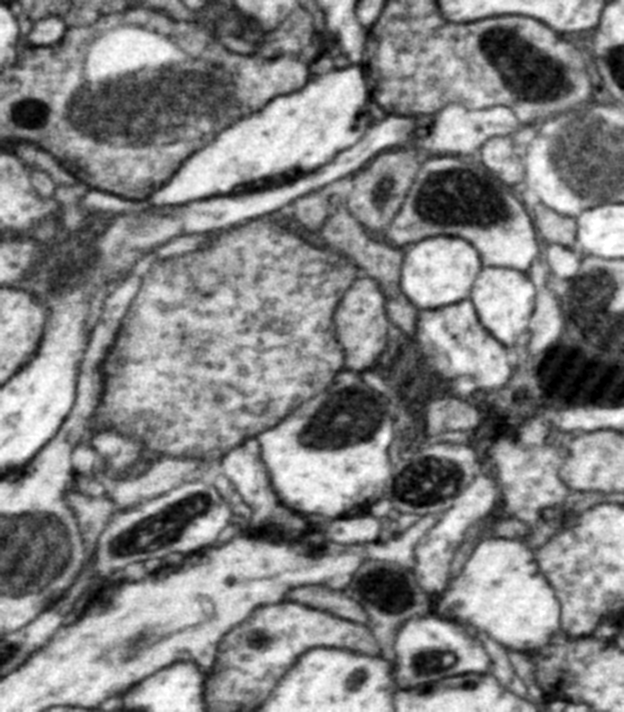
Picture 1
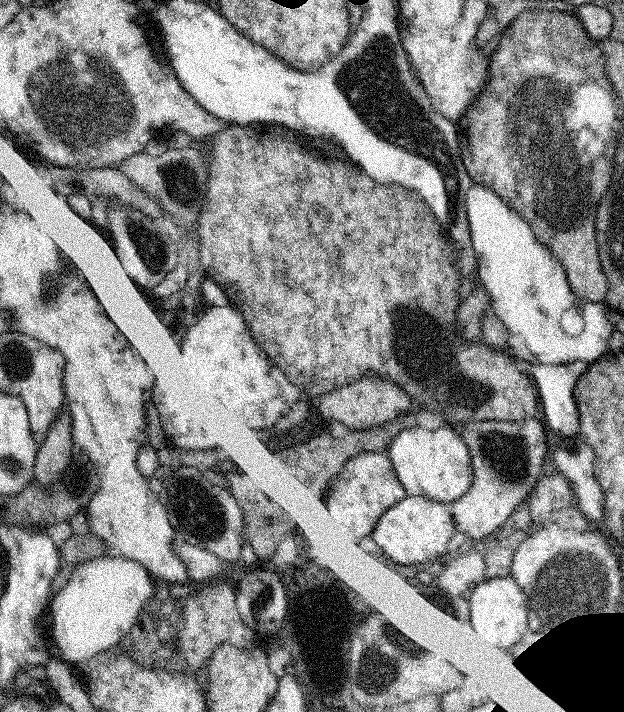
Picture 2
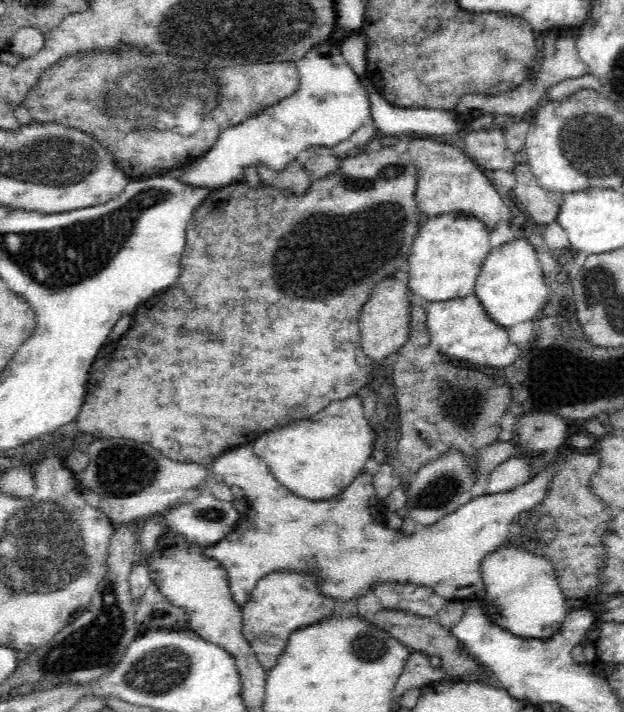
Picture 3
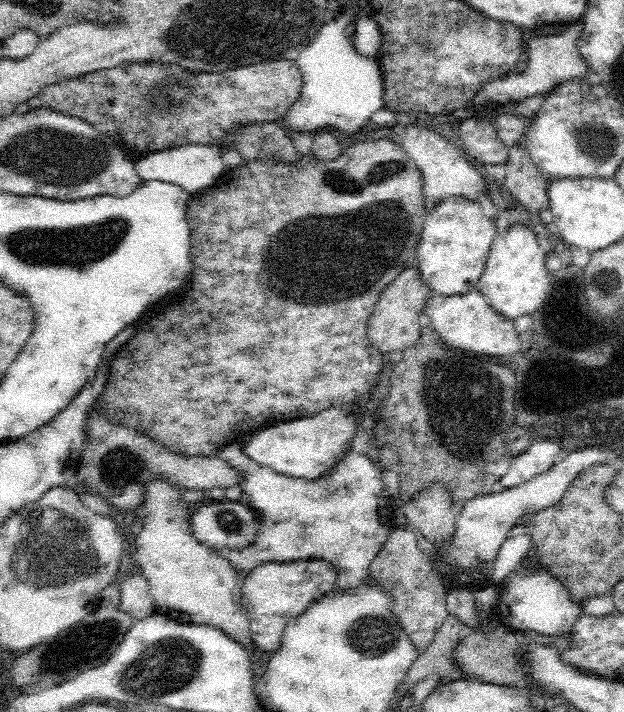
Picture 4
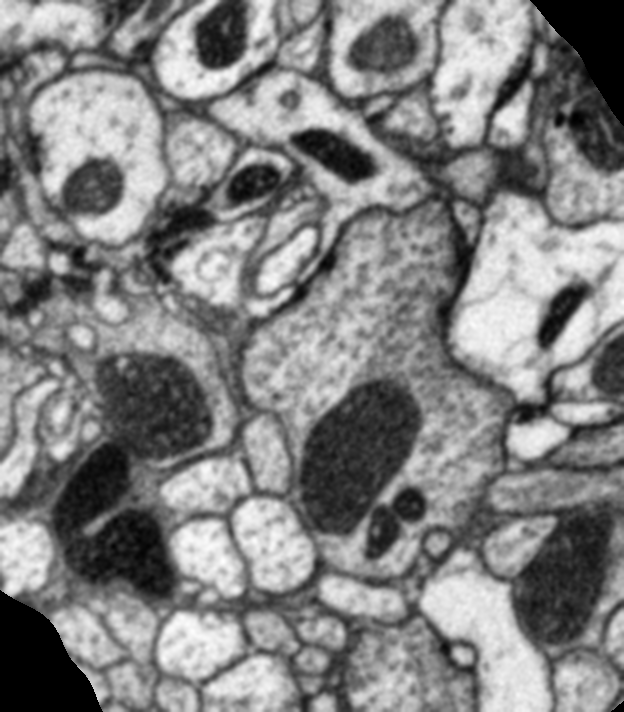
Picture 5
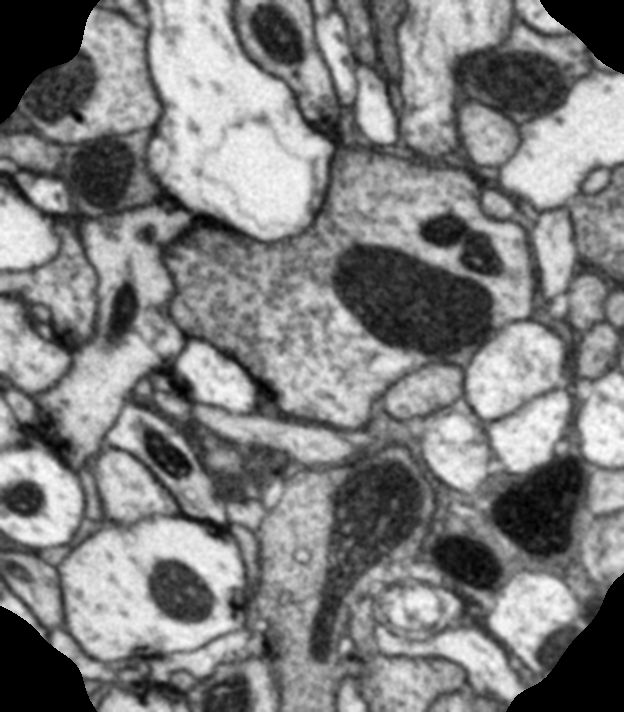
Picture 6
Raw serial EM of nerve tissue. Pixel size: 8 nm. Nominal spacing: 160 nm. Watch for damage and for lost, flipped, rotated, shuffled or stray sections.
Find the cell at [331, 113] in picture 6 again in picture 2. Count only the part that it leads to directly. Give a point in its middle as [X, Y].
[438, 29]

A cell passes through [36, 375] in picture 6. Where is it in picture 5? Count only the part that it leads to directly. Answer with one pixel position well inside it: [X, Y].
[382, 38]

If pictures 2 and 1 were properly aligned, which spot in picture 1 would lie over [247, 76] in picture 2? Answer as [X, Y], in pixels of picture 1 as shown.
[34, 389]

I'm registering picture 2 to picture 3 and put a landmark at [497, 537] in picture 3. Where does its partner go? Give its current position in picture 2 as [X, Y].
[150, 578]

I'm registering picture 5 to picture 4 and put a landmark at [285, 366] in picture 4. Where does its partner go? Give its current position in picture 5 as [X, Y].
[327, 331]

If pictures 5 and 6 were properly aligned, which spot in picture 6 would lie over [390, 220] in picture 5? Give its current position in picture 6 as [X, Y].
[168, 294]

